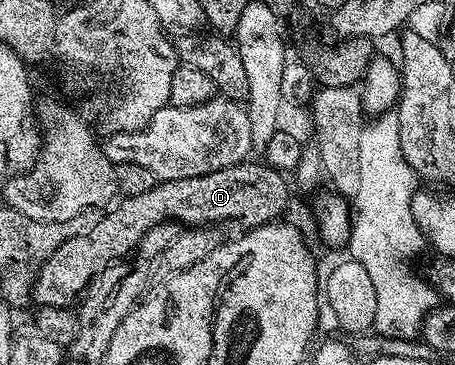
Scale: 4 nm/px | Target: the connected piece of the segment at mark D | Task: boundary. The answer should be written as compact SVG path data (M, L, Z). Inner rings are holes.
M246 160L231 168L219 168L219 172L207 172L203 176L166 182L159 180L139 196L122 197L121 203L118 201L112 207L114 210L103 215L90 230L82 234L70 233L59 248L51 252L37 273L32 301L37 302L38 307L72 307L112 262L128 259L147 232L173 224L169 222L182 222L181 226L185 228L242 222L242 227L252 228L278 221L289 206L286 175L265 165L264 161L253 161Z

